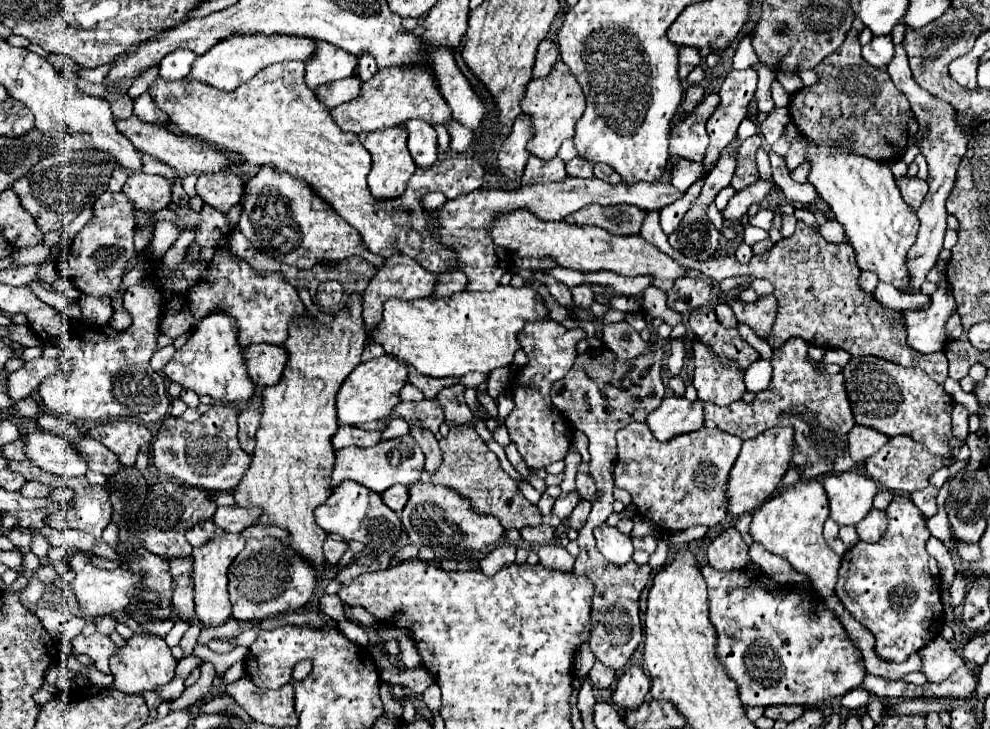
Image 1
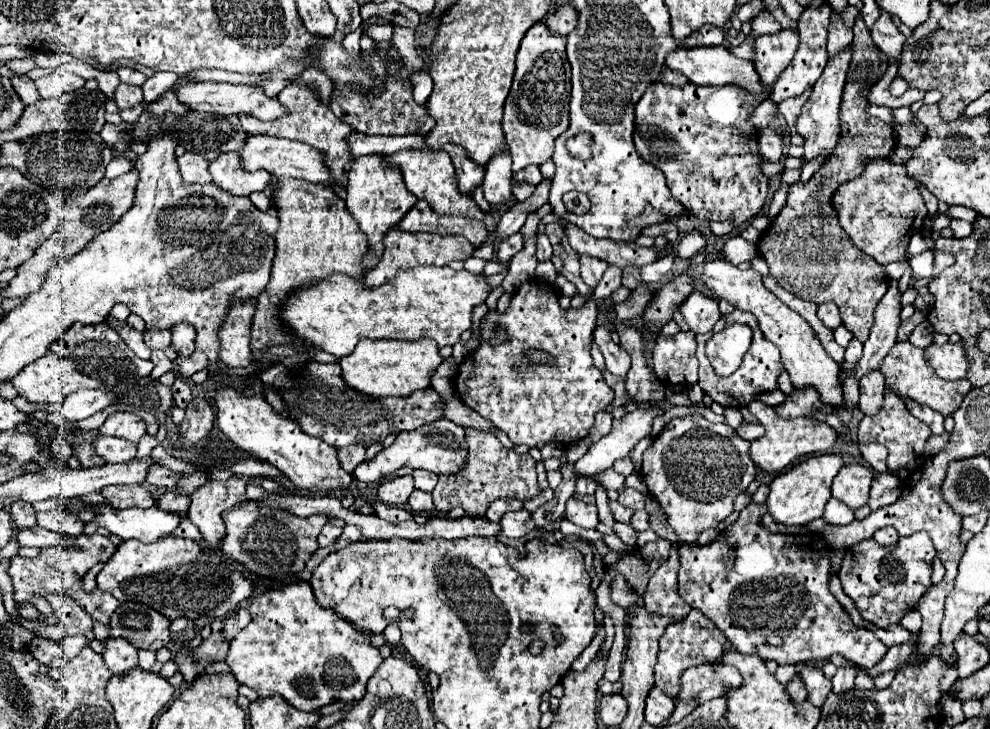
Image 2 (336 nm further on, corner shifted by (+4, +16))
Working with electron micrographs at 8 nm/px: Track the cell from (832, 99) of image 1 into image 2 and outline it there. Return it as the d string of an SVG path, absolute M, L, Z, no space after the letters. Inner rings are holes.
M860 16L856 18L852 30L852 62L848 68L848 82L844 86L842 98L840 140L812 180L796 182L790 188L788 202L772 220L768 232L762 234L758 252L768 262L770 274L782 288L814 304L834 302L840 308L844 326L854 334L854 338L866 342L872 328L872 312L888 290L888 276L884 268L874 258L856 248L848 234L840 228L838 214L832 206L830 196L842 182L854 180L864 170L866 160L886 158L894 150L896 140L892 126L866 114L868 100L860 94L864 88L872 86L870 76L882 76L886 72L886 54L876 48L870 38L870 30Z

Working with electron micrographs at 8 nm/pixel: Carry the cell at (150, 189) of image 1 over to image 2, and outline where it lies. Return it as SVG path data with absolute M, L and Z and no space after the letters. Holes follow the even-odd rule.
M186 152L178 158L178 166L180 166L180 174L182 174L184 182L198 182L198 184L212 182L208 164L210 162L196 152Z

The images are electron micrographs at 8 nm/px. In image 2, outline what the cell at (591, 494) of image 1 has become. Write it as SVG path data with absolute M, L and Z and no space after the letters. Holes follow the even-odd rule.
M610 502L610 510L612 510L612 514L614 514L614 518L616 518L618 522L630 524L630 518L632 518L634 510L626 510L626 508L624 508L624 506L620 506L618 502Z

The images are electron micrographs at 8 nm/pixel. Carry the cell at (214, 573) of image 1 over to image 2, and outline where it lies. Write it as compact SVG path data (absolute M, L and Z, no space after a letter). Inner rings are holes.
M232 476L226 482L210 480L196 488L190 498L190 522L202 532L206 544L216 548L224 538L224 522L220 514L246 500L246 480L240 476Z

